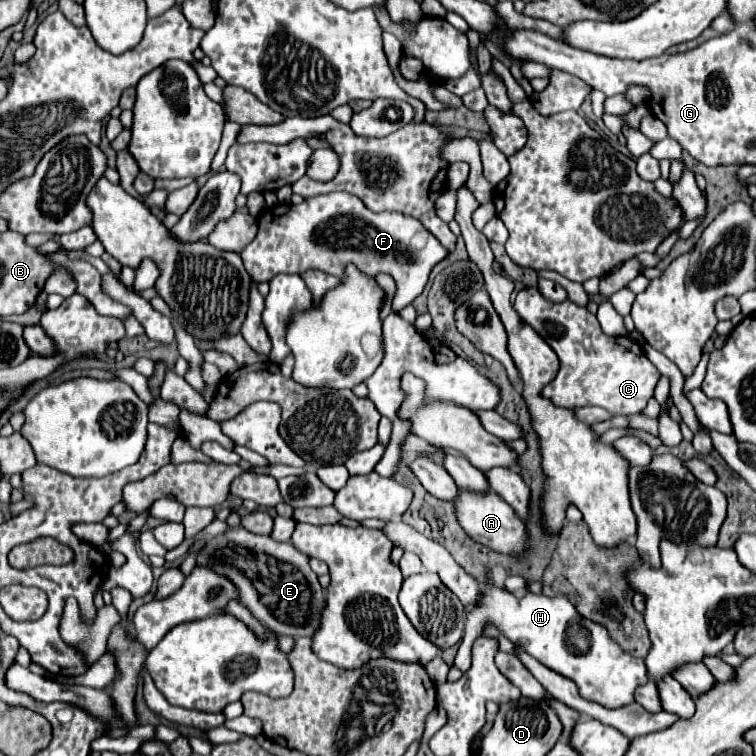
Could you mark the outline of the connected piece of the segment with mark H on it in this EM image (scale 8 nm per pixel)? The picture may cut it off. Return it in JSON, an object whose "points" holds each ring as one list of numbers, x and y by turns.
{"points":[[487,585,481,597,481,605,467,613,465,635,455,657,457,669,469,671,471,645,487,623,495,623,503,635,533,655,539,663,571,679,583,699,601,703,603,707,625,707,633,703,633,691,649,681,643,659,637,659,617,647,605,627,581,617,565,597,527,593,523,599,517,599,509,591,495,585]]}

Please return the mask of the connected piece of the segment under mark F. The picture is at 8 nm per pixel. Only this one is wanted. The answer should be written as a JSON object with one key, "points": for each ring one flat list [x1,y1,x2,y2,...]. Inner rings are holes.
{"points":[[327,193,301,201,299,205,277,205,267,209,259,217,259,233,257,237,241,251,241,259,245,269,253,277,255,283,271,281,271,277,279,273,303,273,307,269,319,269,335,277,345,277,345,267,357,265,357,269,369,277,377,277,379,273,387,273,395,281,395,297,391,301,393,311,401,311,411,305,415,297,419,297,427,285,431,269,449,255,435,235,431,235,419,219,413,219,405,213,373,213,369,211,359,197,349,193]]}

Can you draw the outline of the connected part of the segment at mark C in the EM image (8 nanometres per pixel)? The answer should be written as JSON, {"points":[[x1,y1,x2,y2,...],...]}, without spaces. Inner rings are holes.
{"points":[[537,287,521,289,513,309,523,323,533,327,549,343,561,361,557,377,543,389,543,395,557,407,595,405,615,415,639,415,645,409,661,373,635,339,605,335,597,317,587,307,579,307,569,299,553,303]]}

